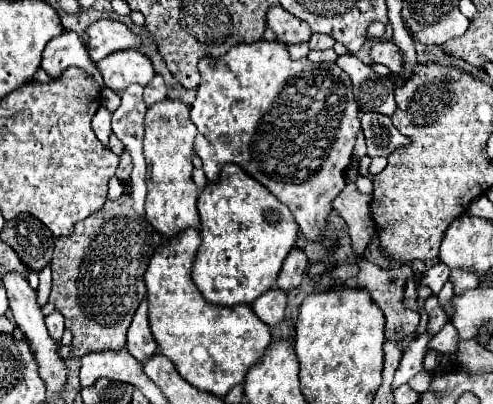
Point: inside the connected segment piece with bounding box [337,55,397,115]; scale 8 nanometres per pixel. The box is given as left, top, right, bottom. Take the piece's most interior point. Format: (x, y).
(373, 92)

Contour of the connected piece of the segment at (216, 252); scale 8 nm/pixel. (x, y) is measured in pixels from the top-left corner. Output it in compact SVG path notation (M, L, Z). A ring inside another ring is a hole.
M225 165L221 179L207 183L207 187L199 195L197 209L201 217L201 245L193 261L193 281L203 297L215 305L251 305L259 295L273 289L281 265L293 249L299 233L291 211L283 203L279 203L279 199L267 187L249 177L239 165Z

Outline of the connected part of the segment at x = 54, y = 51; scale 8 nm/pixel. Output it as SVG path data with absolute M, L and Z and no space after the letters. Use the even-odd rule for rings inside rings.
M63 31L59 37L55 37L53 41L47 43L47 47L43 51L43 59L41 59L41 69L51 79L57 79L71 65L85 69L87 73L91 73L95 77L99 87L105 87L103 77L99 75L93 61L89 61L89 55L85 53L81 37L73 31Z

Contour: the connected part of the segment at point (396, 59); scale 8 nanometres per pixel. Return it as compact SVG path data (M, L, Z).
M377 41L377 43L373 43L373 47L371 47L371 59L375 63L383 63L385 67L389 67L389 71L393 75L399 75L401 77L405 73L403 53L391 41Z

